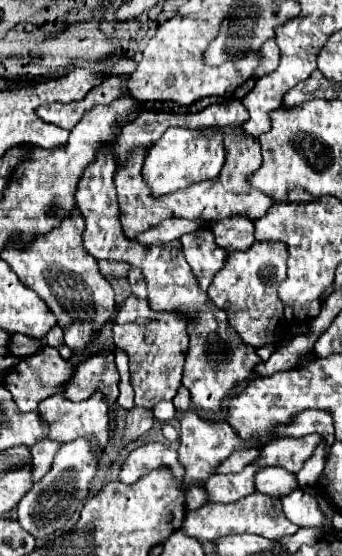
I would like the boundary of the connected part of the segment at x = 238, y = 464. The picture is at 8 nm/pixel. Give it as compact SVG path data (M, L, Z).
M235 450L233 454L229 454L229 458L225 458L225 462L221 462L221 466L217 466L217 472L241 472L247 464L251 464L251 460L255 460L255 450Z

